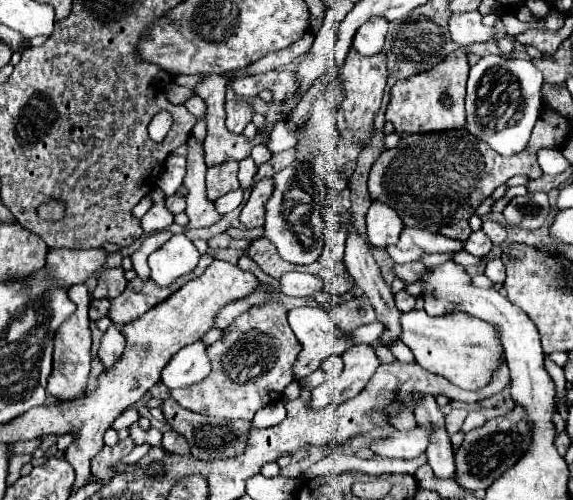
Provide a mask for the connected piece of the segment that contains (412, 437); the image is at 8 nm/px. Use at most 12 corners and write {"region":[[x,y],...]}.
{"region":[[423,428],[393,432],[371,444],[387,458],[415,458],[427,450]]}

